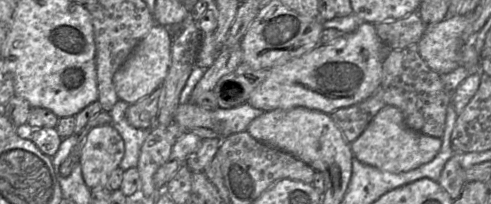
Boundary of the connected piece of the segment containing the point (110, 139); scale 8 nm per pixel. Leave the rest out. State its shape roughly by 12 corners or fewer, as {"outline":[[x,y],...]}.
{"outline":[[112,125],[93,128],[80,164],[88,188],[107,187],[124,141]]}

